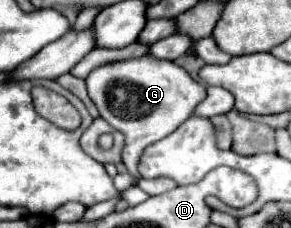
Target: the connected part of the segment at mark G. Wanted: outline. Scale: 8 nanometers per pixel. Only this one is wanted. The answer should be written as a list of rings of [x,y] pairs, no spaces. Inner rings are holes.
[[[153,55],[97,67],[87,77],[87,91],[91,101],[97,105],[99,115],[125,135],[123,163],[135,183],[141,179],[137,165],[145,147],[171,135],[205,99],[205,85],[191,79],[189,73],[173,61],[155,59]]]

